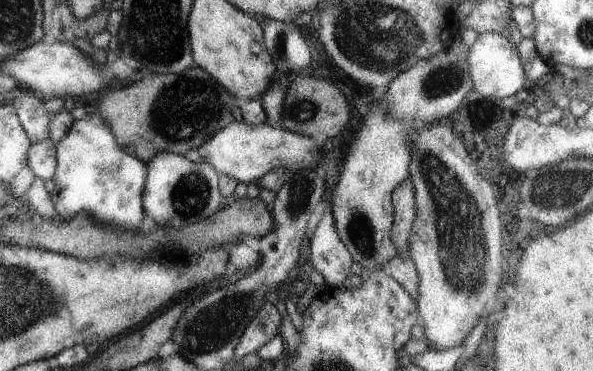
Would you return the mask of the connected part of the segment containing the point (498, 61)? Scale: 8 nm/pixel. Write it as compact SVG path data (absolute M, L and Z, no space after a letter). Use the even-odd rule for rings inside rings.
M482 32L475 41L466 47L466 77L472 83L472 91L478 91L480 95L492 95L492 97L508 97L514 95L518 89L526 87L522 62L513 45L500 33Z

